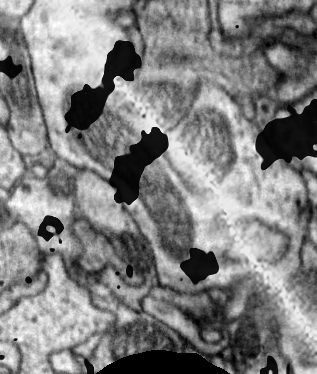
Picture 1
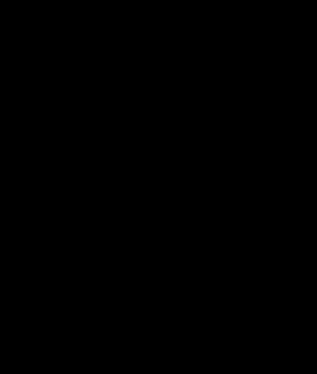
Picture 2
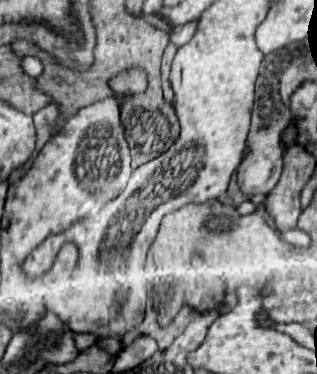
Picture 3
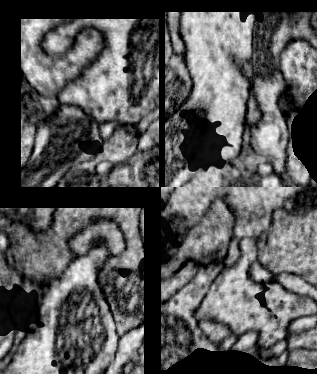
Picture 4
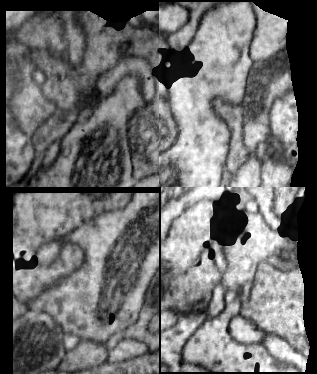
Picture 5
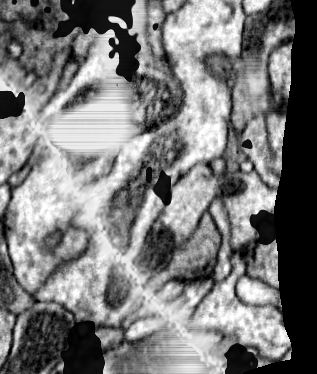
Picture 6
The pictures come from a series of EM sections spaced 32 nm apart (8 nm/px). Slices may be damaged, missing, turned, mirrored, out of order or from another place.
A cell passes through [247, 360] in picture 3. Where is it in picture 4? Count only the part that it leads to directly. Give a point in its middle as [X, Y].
[231, 298]

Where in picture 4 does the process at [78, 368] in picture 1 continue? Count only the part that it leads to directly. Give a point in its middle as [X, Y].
[246, 342]

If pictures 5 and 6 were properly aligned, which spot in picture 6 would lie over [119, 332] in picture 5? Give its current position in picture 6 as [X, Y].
[132, 312]

